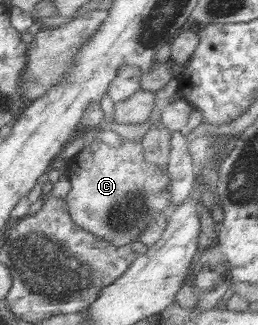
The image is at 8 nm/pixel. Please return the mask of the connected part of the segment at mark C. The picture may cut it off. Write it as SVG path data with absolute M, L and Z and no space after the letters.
M123 137L118 148L96 139L70 160L67 173L72 181L72 190L66 202L72 219L86 231L96 233L96 236L116 245L128 245L135 240L141 240L148 223L158 214L165 213L174 195L170 192L170 172L166 167L156 166L146 160L140 138L129 140Z

